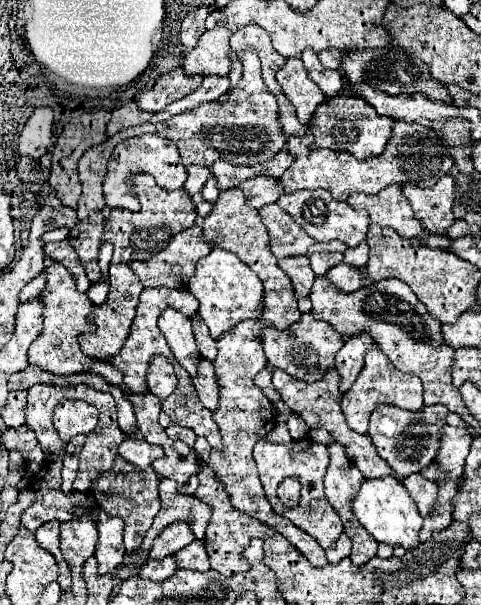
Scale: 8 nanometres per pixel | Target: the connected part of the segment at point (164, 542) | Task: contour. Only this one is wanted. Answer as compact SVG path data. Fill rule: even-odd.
M171 523L167 529L161 531L161 535L153 541L153 547L149 551L151 559L163 559L167 555L177 553L185 545L193 541L193 533L187 523Z

